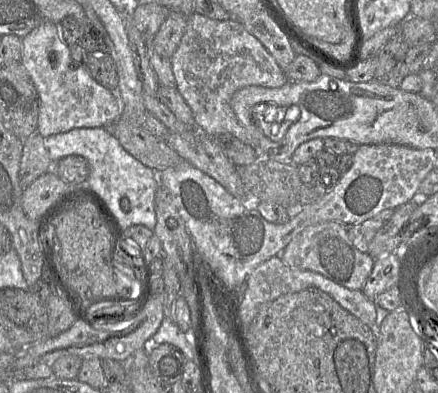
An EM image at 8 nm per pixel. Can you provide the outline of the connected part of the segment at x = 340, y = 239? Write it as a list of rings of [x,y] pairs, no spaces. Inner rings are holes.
[[[328,221],[308,226],[284,248],[281,259],[292,269],[317,272],[351,290],[361,290],[374,266],[375,258],[357,250],[348,237],[347,227]]]

